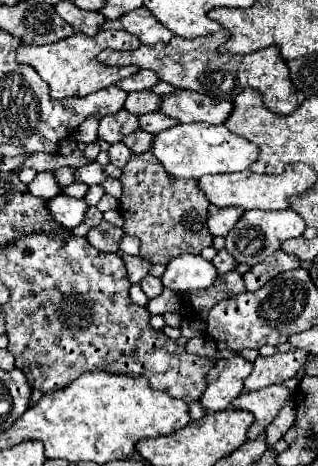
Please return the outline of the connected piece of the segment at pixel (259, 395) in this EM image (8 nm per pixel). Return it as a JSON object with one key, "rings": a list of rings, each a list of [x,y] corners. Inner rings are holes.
{"rings":[[[272,384],[256,392],[242,392],[238,398],[232,400],[234,408],[242,408],[254,414],[254,422],[248,428],[248,438],[256,438],[260,432],[266,430],[274,414],[280,412],[282,404],[290,396],[290,390],[284,384]]]}

